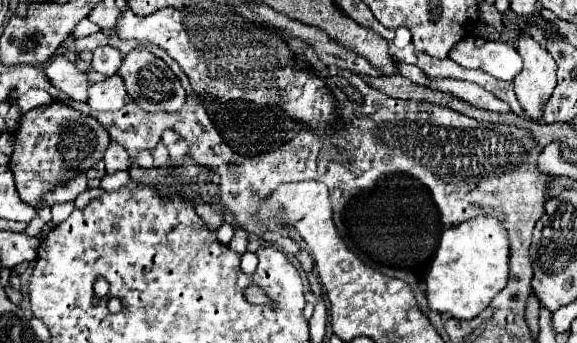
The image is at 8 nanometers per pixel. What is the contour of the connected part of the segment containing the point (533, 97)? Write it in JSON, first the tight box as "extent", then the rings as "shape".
{"extent":[513,26,557,120],"shape":[[[525,26],[519,30],[519,38],[513,44],[513,48],[523,58],[523,70],[513,80],[515,82],[515,94],[525,110],[525,114],[533,120],[539,120],[543,114],[543,106],[553,94],[553,88],[557,84],[557,66],[555,60],[549,56],[549,52],[535,42],[529,36],[531,26]]]}

